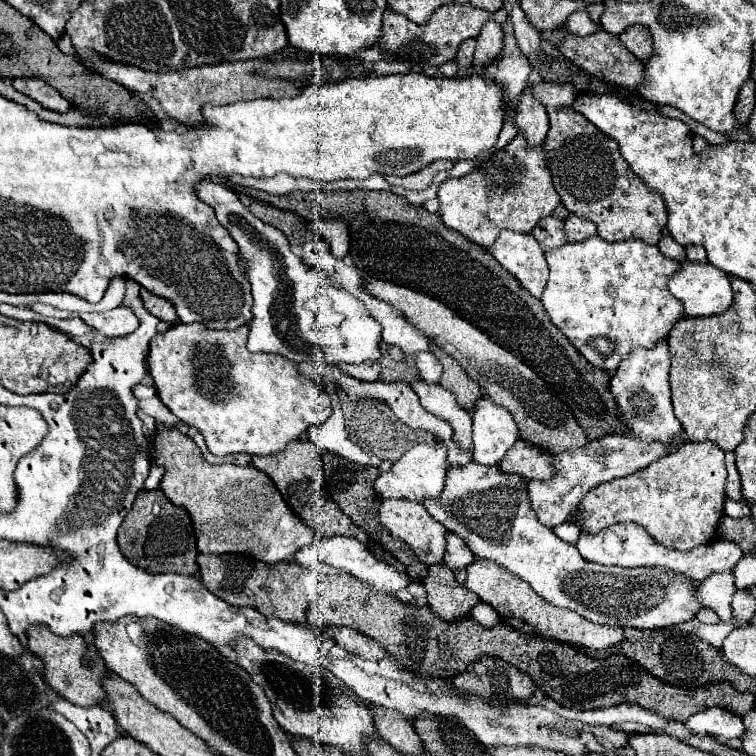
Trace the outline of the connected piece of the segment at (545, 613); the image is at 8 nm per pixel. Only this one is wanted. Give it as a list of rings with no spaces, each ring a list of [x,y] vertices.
[[[477,558],[473,564],[469,564],[465,586],[471,592],[475,592],[483,602],[493,606],[499,612],[503,624],[511,624],[513,628],[525,634],[539,634],[543,638],[553,638],[553,640],[569,642],[569,644],[581,644],[593,650],[603,650],[625,640],[623,628],[619,626],[593,624],[571,610],[563,610],[563,608],[555,608],[553,604],[547,604],[547,600],[543,600],[525,580],[519,580],[519,576],[511,576],[511,572],[507,572],[503,566],[495,562]]]

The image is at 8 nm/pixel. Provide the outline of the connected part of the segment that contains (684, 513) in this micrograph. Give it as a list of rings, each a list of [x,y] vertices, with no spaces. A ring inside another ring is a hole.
[[[685,442],[675,452],[651,462],[647,468],[637,470],[631,476],[601,484],[593,488],[583,502],[579,504],[581,512],[571,520],[581,526],[585,532],[599,532],[615,522],[637,522],[641,524],[659,544],[675,550],[691,550],[699,544],[709,544],[717,540],[715,526],[723,516],[723,500],[725,500],[725,482],[727,470],[723,462],[723,450],[715,442]]]

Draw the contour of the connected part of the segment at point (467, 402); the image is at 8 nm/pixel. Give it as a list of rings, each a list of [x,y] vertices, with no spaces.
[[[431,346],[431,352],[443,364],[443,376],[441,376],[439,384],[447,386],[447,390],[451,390],[455,394],[459,406],[463,406],[465,410],[473,410],[475,404],[477,404],[477,400],[483,396],[481,390],[479,390],[479,384],[475,384],[465,374],[465,370],[449,354],[445,354],[439,346]]]

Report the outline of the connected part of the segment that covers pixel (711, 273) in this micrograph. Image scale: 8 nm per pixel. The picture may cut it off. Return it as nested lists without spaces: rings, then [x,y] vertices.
[[[685,260],[683,268],[669,280],[669,290],[683,302],[687,316],[721,314],[733,300],[729,276],[723,270],[689,260]]]

